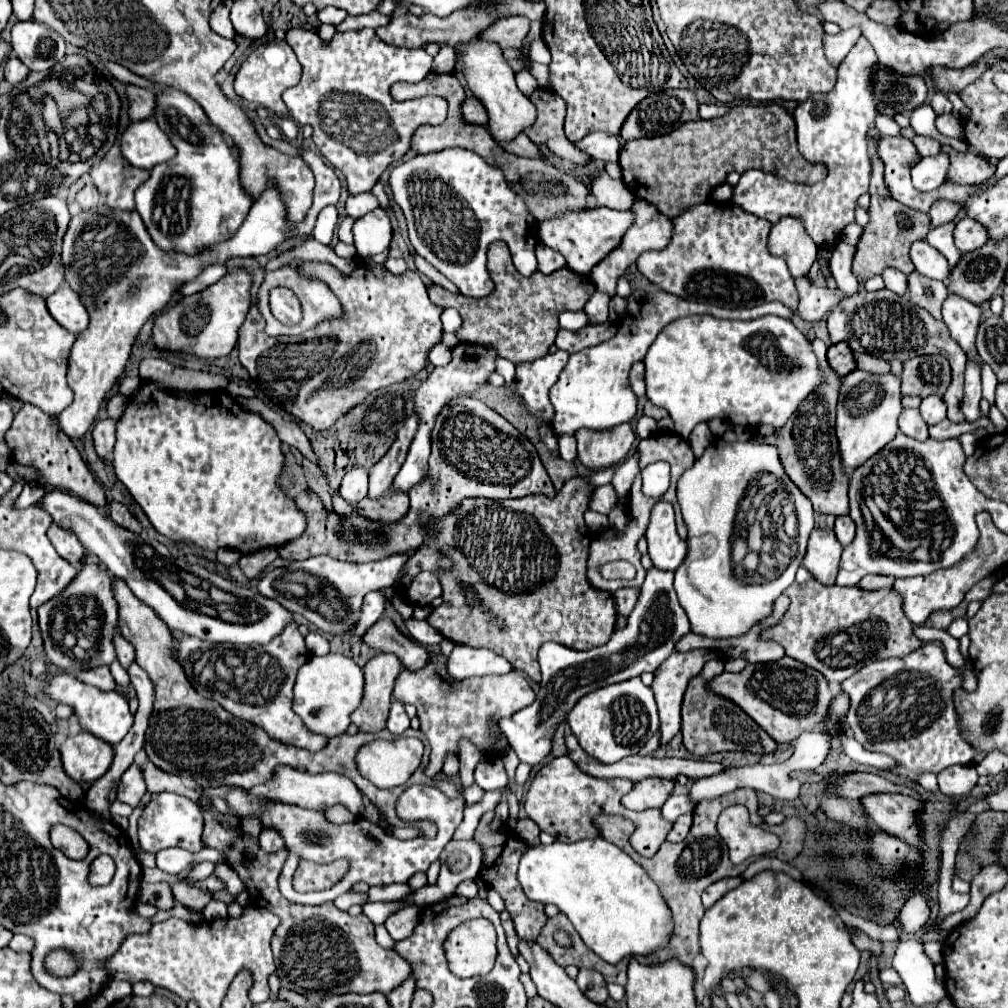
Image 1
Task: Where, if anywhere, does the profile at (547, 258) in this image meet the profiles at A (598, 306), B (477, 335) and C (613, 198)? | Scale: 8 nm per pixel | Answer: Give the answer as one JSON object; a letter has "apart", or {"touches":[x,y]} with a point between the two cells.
{"A":"apart","B":{"touches":[550,273]},"C":"apart"}

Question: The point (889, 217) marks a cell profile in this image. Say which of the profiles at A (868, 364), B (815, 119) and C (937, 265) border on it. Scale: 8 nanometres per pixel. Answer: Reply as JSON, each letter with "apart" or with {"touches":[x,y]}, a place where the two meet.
{"A":"apart","B":{"touches":[870,171]},"C":{"touches":[909,252]}}

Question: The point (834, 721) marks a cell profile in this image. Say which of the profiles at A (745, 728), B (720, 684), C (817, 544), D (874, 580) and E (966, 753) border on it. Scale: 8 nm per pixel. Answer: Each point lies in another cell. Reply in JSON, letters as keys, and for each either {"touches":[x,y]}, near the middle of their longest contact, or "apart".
{"A":"apart","B":{"touches":[827,713]},"C":"apart","D":"apart","E":{"touches":[848,707]}}

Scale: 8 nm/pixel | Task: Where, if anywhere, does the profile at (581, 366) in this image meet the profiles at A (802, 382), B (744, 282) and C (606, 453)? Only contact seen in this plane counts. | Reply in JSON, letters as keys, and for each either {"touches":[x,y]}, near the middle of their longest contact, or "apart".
{"A":{"touches":[672,321]},"B":{"touches":[690,300]},"C":{"touches":[602,429]}}

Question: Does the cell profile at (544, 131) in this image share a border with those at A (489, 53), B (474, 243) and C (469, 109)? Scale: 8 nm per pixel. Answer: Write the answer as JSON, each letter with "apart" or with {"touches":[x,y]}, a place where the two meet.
{"A":{"touches":[535,114]},"B":"apart","C":"apart"}

